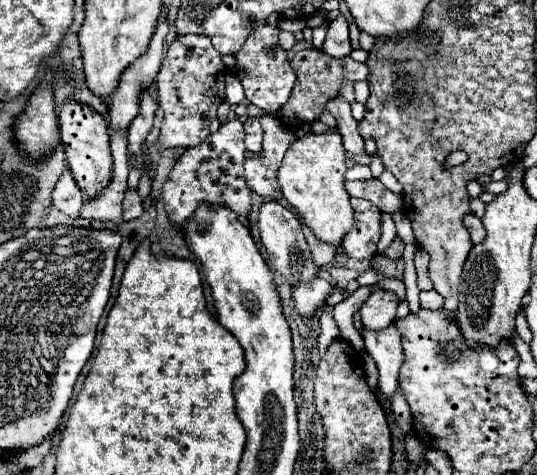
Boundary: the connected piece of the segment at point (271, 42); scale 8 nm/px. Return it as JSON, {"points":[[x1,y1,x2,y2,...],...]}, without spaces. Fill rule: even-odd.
{"points":[[250,18,250,22,254,24,254,32,248,34,244,46,240,48,240,54,236,54,236,66,234,66,234,74,238,76,244,92,246,92,246,100,258,108,262,108,266,114,280,118,280,108,288,102,290,92,296,84,296,72,290,66,290,60,286,56,286,50,280,48,278,44,278,34,282,30,286,30,286,24,298,24,298,30,304,30,306,24,302,20,296,18,278,18,278,24,272,26,268,22,256,22,254,18]]}

